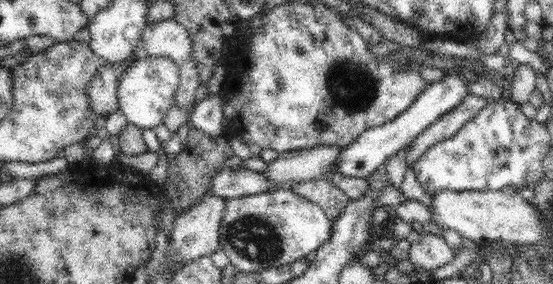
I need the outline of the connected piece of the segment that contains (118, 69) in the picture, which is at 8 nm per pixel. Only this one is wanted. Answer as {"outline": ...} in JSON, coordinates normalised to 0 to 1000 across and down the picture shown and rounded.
{"outline":[[[233,215],[217,222],[186,222],[172,254],[172,268],[157,289],[157,342],[165,398],[197,401],[213,387],[212,296],[215,268],[233,239]]]}

